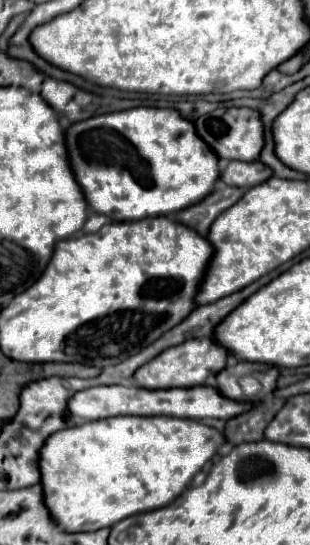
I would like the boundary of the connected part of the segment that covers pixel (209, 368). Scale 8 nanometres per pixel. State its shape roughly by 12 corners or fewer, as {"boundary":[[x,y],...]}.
{"boundary":[[212,339],[162,351],[134,373],[142,389],[214,383],[228,353]]}

